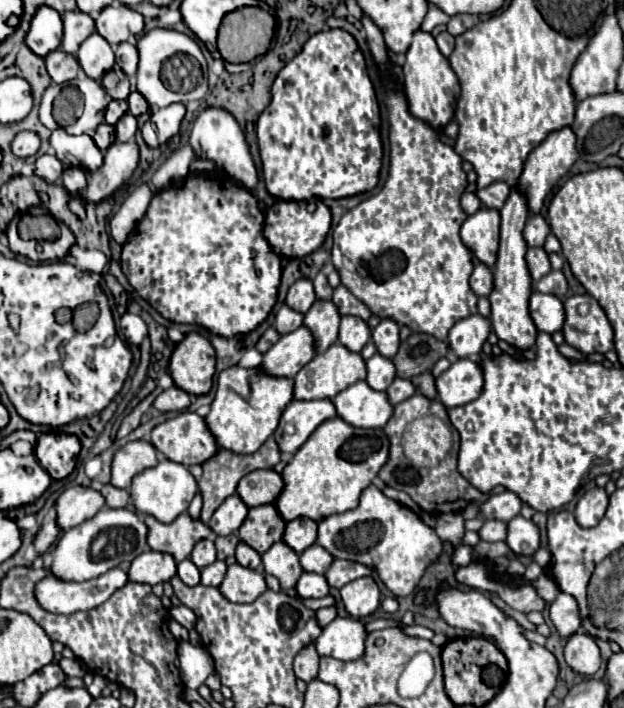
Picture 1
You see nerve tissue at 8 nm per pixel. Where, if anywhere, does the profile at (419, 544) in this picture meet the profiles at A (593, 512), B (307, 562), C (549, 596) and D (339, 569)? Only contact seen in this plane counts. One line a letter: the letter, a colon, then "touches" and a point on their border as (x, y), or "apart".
A: apart
B: touches (325, 549)
C: apart
D: touches (356, 561)

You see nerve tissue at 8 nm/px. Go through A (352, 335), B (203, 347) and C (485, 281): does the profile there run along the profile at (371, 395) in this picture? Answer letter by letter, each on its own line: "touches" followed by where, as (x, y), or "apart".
A: apart
B: apart
C: apart

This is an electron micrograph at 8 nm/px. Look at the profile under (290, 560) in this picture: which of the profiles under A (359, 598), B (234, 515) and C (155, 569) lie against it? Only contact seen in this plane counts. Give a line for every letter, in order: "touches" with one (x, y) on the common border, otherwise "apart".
A: apart
B: apart
C: apart

